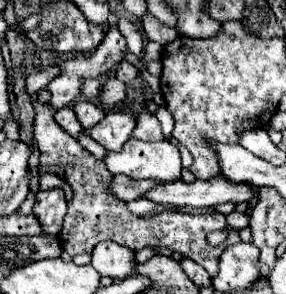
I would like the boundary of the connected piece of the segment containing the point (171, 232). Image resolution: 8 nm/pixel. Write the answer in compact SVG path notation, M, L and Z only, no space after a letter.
M34 101L34 139L36 139L36 147L40 151L40 167L38 173L46 175L58 175L62 179L66 179L66 183L72 187L74 197L68 203L68 215L64 219L64 227L58 235L62 249L74 257L80 253L92 253L92 249L100 243L100 241L114 241L120 245L126 245L130 249L140 251L142 247L170 247L178 253L182 253L184 257L196 261L198 265L202 265L210 277L214 277L218 273L218 261L222 251L228 245L236 245L240 243L238 231L230 229L228 237L224 243L212 247L206 241L206 235L212 231L222 231L226 229L226 217L218 211L208 213L208 215L190 215L190 213L158 213L152 217L140 217L134 215L126 203L122 199L118 199L112 191L112 173L108 173L108 169L104 167L104 161L96 159L88 149L84 149L78 139L68 137L68 133L64 133L64 129L58 127L58 123L54 121L54 109L48 109L46 103L38 103Z

